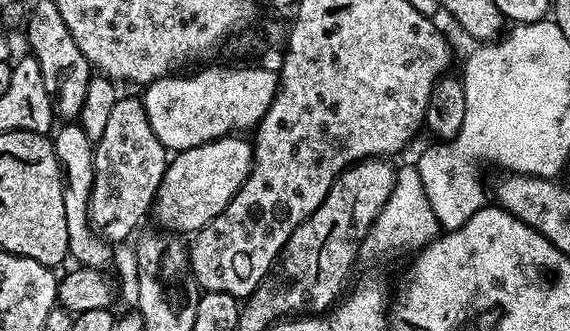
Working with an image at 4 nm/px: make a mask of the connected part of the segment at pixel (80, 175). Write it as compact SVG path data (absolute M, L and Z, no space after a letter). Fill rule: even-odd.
M64 123L60 130L55 130L52 137L52 146L56 152L56 158L60 164L60 180L64 182L64 190L62 191L62 203L66 206L66 235L68 236L68 257L73 262L79 263L81 266L89 269L103 270L104 265L108 265L112 261L113 246L105 241L88 221L88 204L90 203L90 191L94 181L94 143L86 135L86 131L82 131L82 127L78 123Z

